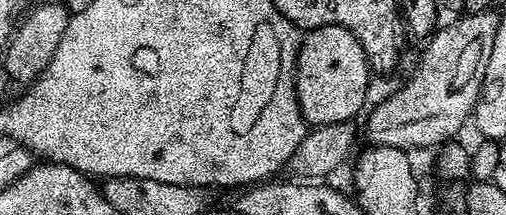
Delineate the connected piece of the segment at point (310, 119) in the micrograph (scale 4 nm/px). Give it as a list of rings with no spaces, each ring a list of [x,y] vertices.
[[[323,26],[304,33],[301,50],[297,54],[295,83],[297,101],[305,123],[338,124],[344,120],[352,121],[353,115],[365,104],[365,95],[369,92],[371,69],[365,57],[359,38],[343,26]]]

